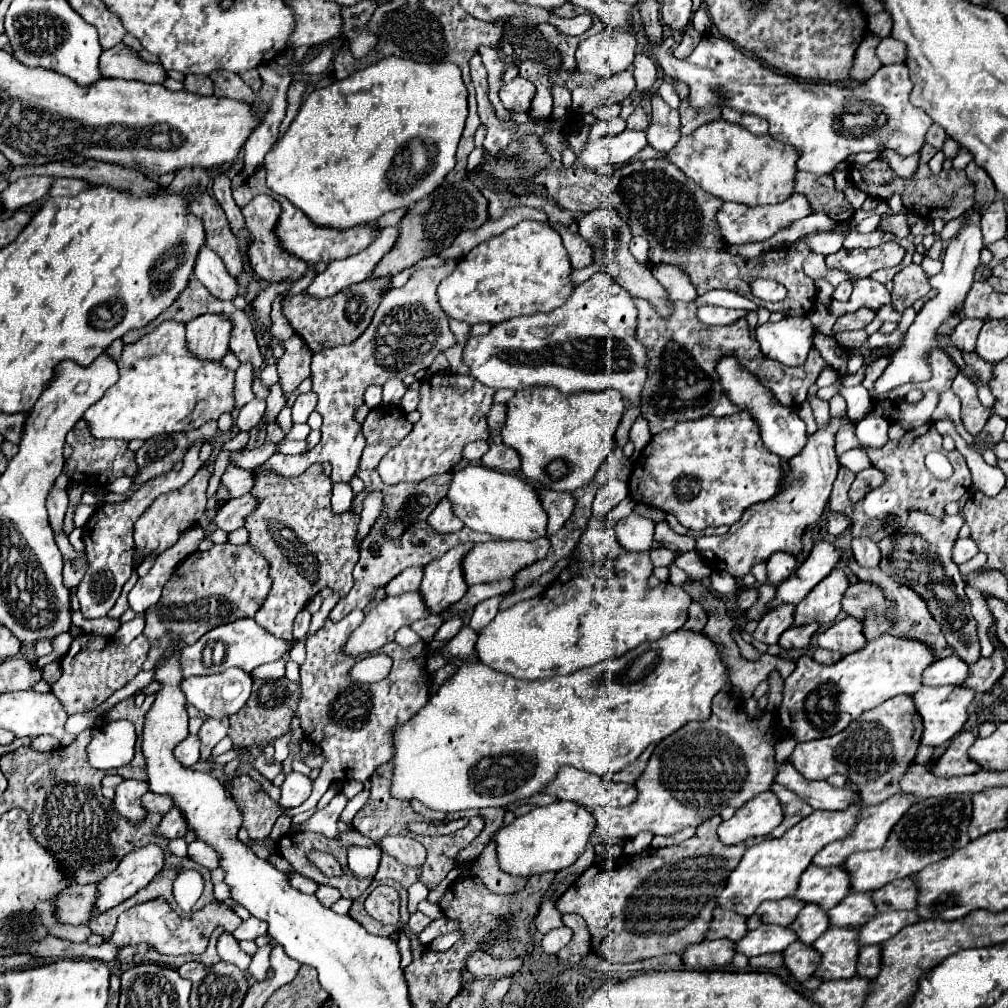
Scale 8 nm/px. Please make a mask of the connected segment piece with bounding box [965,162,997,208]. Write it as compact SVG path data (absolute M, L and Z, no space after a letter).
M971 162L967 168L965 168L967 176L975 182L975 206L989 206L993 202L993 198L997 196L997 190L995 190L995 184L993 180L989 178L989 174L979 168L975 162Z

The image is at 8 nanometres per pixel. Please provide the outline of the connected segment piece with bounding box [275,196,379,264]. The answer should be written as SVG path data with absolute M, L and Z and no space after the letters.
M277 196L275 200L281 204L281 216L279 216L279 222L275 224L275 234L279 238L279 246L283 246L283 250L287 250L289 254L293 254L295 258L299 258L299 260L303 260L307 264L333 262L333 260L341 260L341 258L353 256L353 254L365 250L371 244L371 240L375 240L375 236L379 234L377 228L369 226L369 224L355 226L351 230L319 228L299 208L295 208L291 202L287 202L287 198Z

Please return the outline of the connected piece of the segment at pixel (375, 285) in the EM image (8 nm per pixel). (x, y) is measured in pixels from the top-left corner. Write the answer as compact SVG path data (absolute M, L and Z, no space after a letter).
M367 278L359 284L349 286L347 290L335 294L333 298L311 298L307 292L297 294L291 300L283 300L283 314L289 320L289 324L293 326L293 330L305 340L305 344L309 346L309 350L315 354L323 348L335 348L341 344L351 344L353 340L357 340L365 328L369 326L379 302L381 302L381 294L379 288L383 288L389 282L389 278Z

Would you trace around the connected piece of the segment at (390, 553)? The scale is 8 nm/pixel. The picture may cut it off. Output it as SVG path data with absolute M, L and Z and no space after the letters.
M375 522L375 526L371 528L369 536L363 540L363 544L361 544L361 558L359 558L359 562L357 562L357 566L353 570L355 586L329 612L329 620L335 622L335 620L341 620L343 616L347 616L353 610L365 610L373 602L375 590L387 586L387 582L391 582L391 578L395 578L397 574L401 574L405 568L411 568L411 566L423 568L431 560L439 558L441 554L445 554L447 550L451 550L453 546L457 546L461 542L487 542L487 540L491 540L489 534L479 534L479 532L473 532L469 528L463 528L463 530L455 532L455 534L441 536L441 534L435 534L427 522L421 522L421 524L411 526L411 530L407 530L401 540L391 542L391 540L387 540L381 534L381 528L383 528L383 522Z

